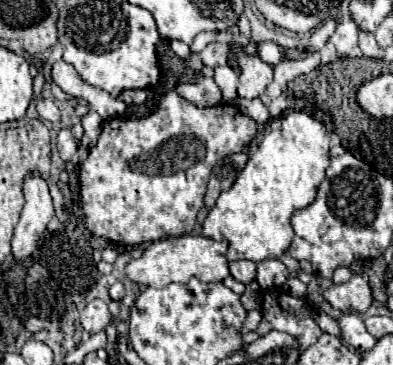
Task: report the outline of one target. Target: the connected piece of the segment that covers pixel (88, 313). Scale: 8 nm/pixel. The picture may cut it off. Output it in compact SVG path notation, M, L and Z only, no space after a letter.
M98 298L92 300L80 314L80 322L82 322L84 330L90 334L102 332L110 324L110 320L112 320L112 314L108 310L108 304Z

